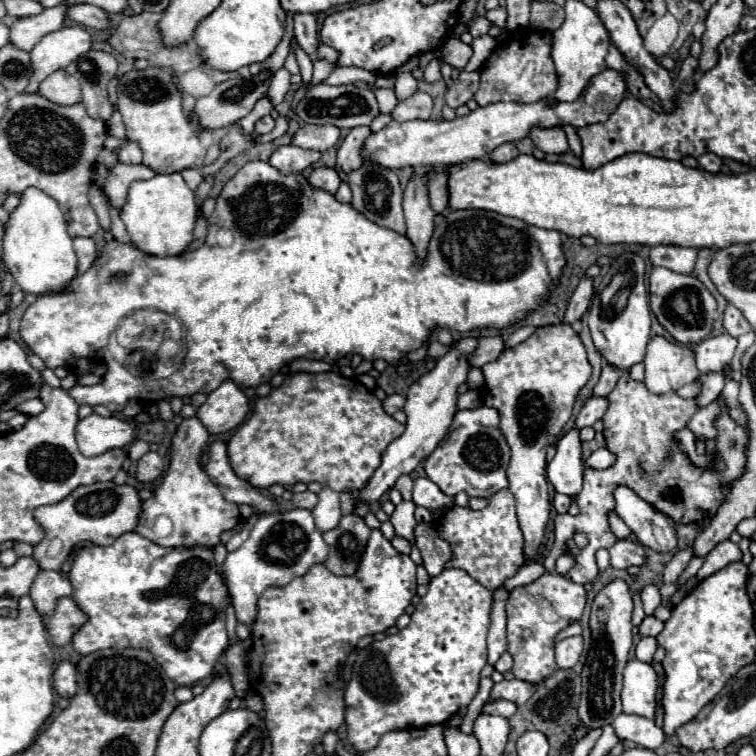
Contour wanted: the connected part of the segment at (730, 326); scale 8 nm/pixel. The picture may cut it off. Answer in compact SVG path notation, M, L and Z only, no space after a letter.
M731 304L725 308L725 314L723 314L723 328L725 328L725 332L731 334L733 338L751 332L751 324L745 320L743 312L741 312L739 308L731 306Z

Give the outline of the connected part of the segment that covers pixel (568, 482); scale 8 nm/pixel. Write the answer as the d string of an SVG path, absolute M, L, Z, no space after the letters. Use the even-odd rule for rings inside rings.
M571 428L557 440L557 454L547 464L547 478L553 488L561 494L575 496L581 490L583 458L581 458L581 440L579 430Z

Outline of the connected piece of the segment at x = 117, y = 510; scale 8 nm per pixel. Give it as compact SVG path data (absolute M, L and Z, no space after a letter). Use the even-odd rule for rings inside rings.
M97 482L89 486L79 486L65 500L51 506L39 506L35 510L33 514L35 522L45 530L47 538L35 546L33 556L43 570L59 572L75 544L91 542L97 546L109 546L121 534L131 532L139 522L139 510L141 510L141 500L133 486L127 486L127 484L117 486L113 482ZM49 546L57 550L49 550Z

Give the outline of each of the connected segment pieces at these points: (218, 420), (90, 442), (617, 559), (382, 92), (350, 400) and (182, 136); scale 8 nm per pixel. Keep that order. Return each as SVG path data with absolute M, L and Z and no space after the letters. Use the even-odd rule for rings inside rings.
M225 380L207 396L207 402L197 410L199 420L211 434L229 432L239 426L249 412L249 400L233 380Z
M89 414L75 426L75 438L83 456L99 456L111 448L123 448L133 442L133 428L121 418Z
M617 540L611 548L611 566L615 568L629 568L629 566L643 566L645 564L645 550L639 544L629 540Z
M375 88L375 98L379 102L381 112L391 112L399 104L393 88Z
M293 372L287 374L285 384L273 388L269 396L255 402L253 414L243 422L227 442L227 456L233 472L253 484L255 488L269 488L273 484L293 486L297 482L319 482L321 486L337 492L355 490L369 480L373 468L381 464L381 452L405 430L403 424L395 422L385 414L381 400L367 390L359 380L343 378L339 372Z
M157 66L147 70L131 70L119 78L117 94L117 108L127 128L127 140L135 140L141 146L145 166L161 174L203 166L205 148L201 146L197 132L191 128L191 122L181 108L181 94L171 82L169 70ZM163 162L169 162L171 168L163 170Z

